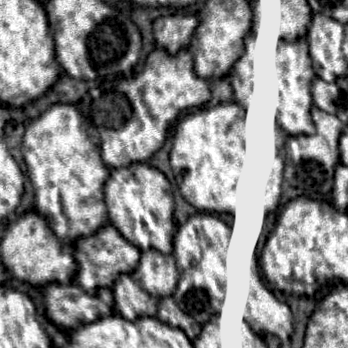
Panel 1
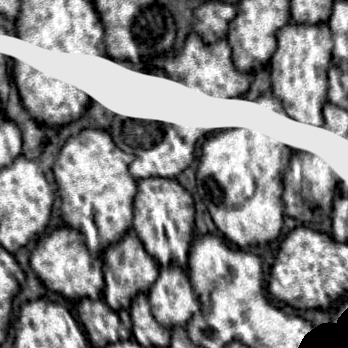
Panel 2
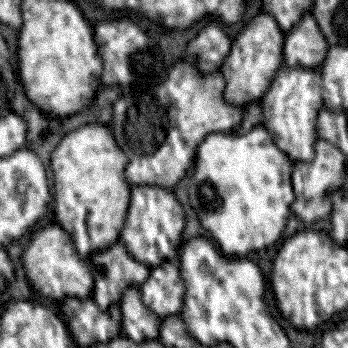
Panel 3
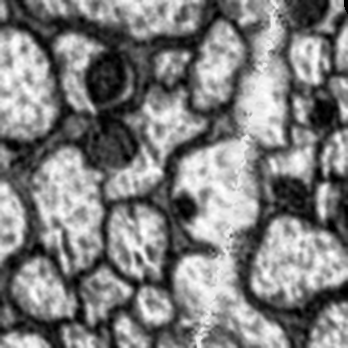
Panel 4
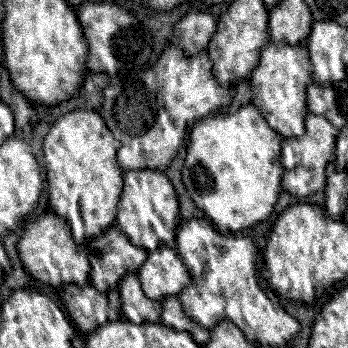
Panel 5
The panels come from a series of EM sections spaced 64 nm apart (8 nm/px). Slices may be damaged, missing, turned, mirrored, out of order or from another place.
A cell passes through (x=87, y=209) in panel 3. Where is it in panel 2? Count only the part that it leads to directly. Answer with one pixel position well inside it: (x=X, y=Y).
(x=92, y=169)

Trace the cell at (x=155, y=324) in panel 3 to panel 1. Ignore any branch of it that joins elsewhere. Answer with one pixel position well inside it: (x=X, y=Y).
(x=132, y=302)

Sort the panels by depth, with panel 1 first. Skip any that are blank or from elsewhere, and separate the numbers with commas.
1, 4, 2, 5, 3

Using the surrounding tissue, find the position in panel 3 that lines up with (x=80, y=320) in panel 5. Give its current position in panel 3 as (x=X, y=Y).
(x=81, y=334)

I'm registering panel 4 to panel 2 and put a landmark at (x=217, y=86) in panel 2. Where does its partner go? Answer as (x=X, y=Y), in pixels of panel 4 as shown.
(x=177, y=129)

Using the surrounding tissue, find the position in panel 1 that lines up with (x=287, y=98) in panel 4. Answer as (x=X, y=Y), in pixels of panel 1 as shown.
(x=309, y=83)

